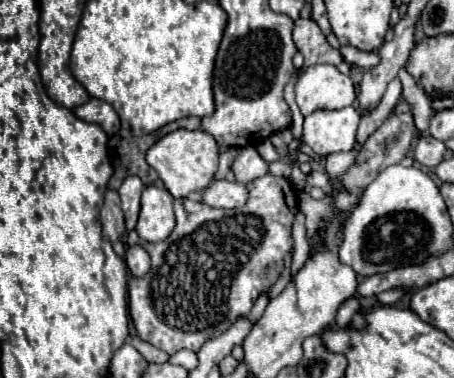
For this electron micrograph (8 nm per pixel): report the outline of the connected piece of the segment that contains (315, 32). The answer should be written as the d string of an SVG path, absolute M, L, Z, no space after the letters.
M298 19L294 23L294 43L304 57L304 64L298 74L299 78L310 65L316 65L316 63L338 65L340 63L338 51L328 45L320 27L312 19Z

